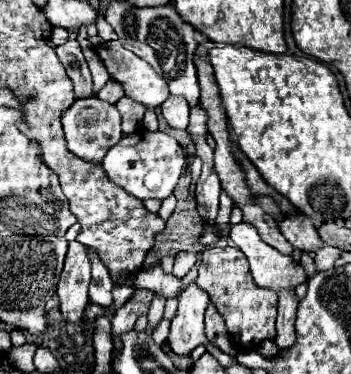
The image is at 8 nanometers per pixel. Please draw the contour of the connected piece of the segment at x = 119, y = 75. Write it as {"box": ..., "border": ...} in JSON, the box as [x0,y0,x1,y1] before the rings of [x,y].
{"box":[94,41,168,109],"border":[[[120,41],[102,43],[94,51],[106,65],[110,77],[122,83],[124,93],[134,101],[156,109],[168,99],[166,81],[146,61],[124,49]]]}

